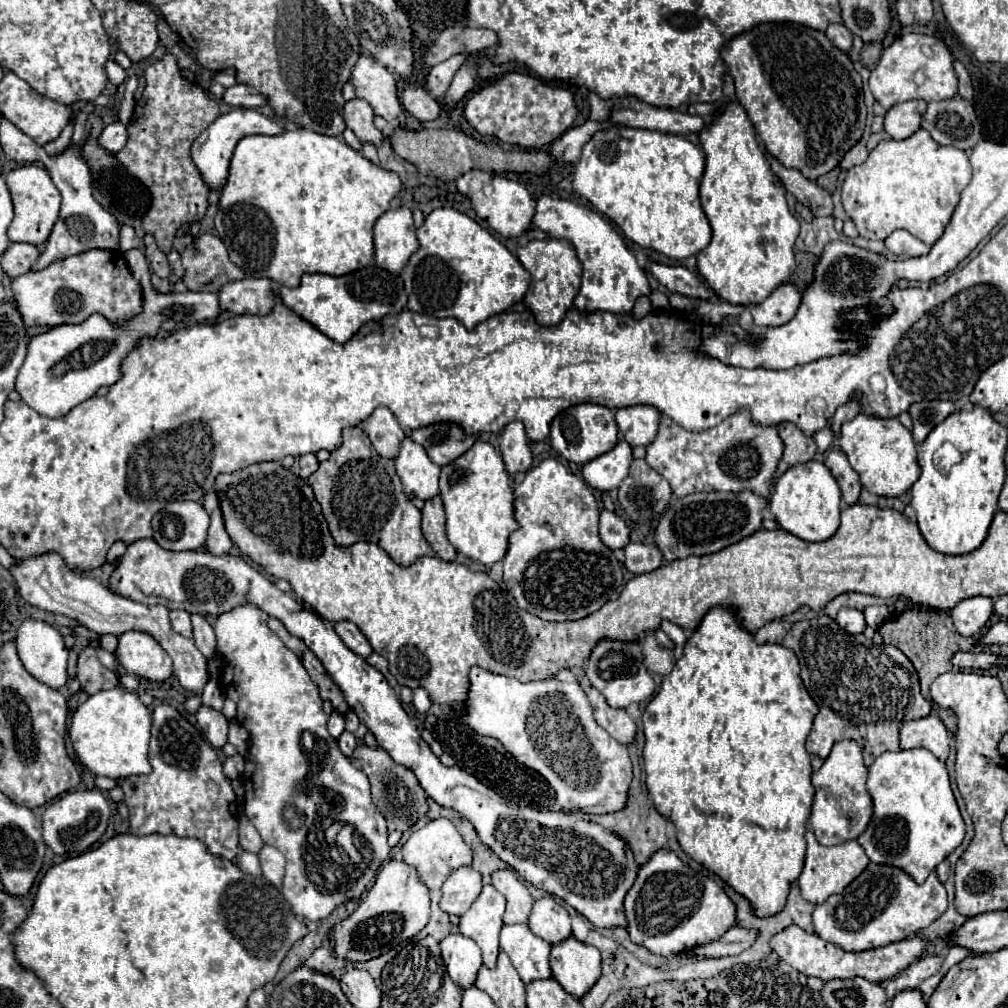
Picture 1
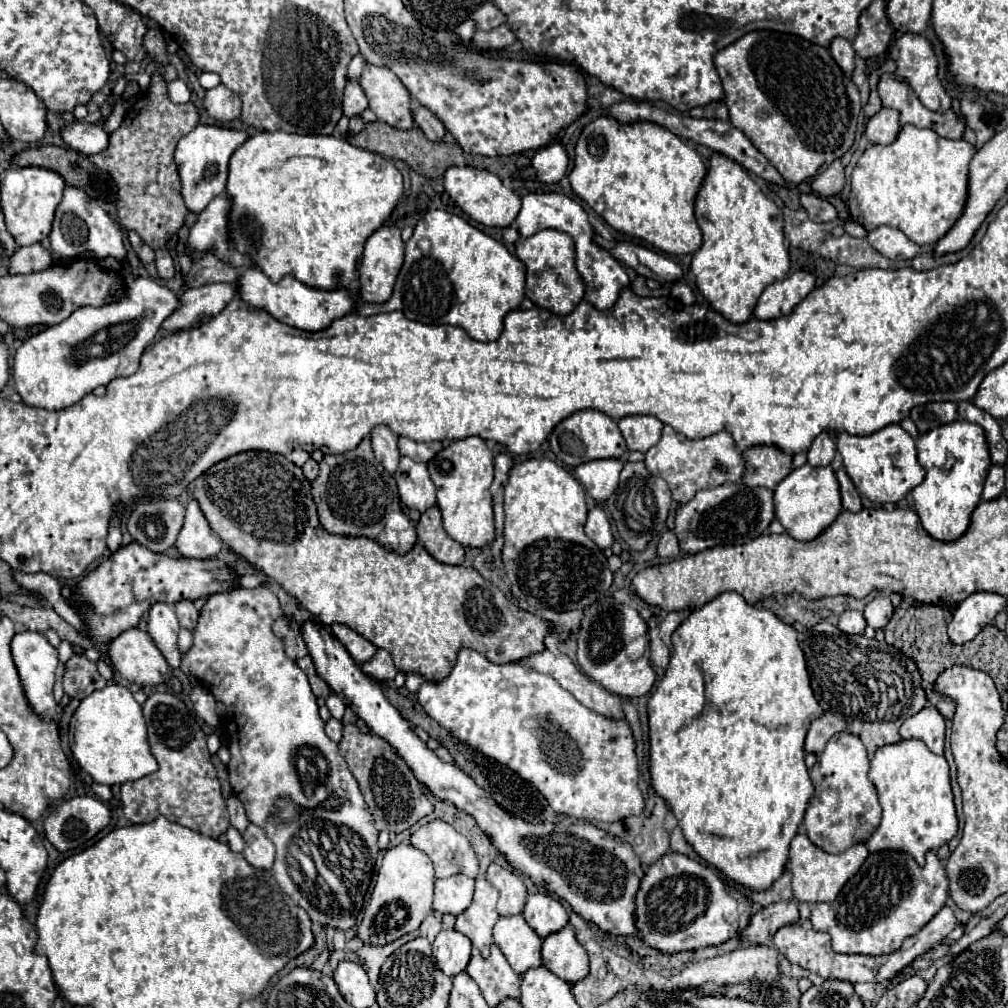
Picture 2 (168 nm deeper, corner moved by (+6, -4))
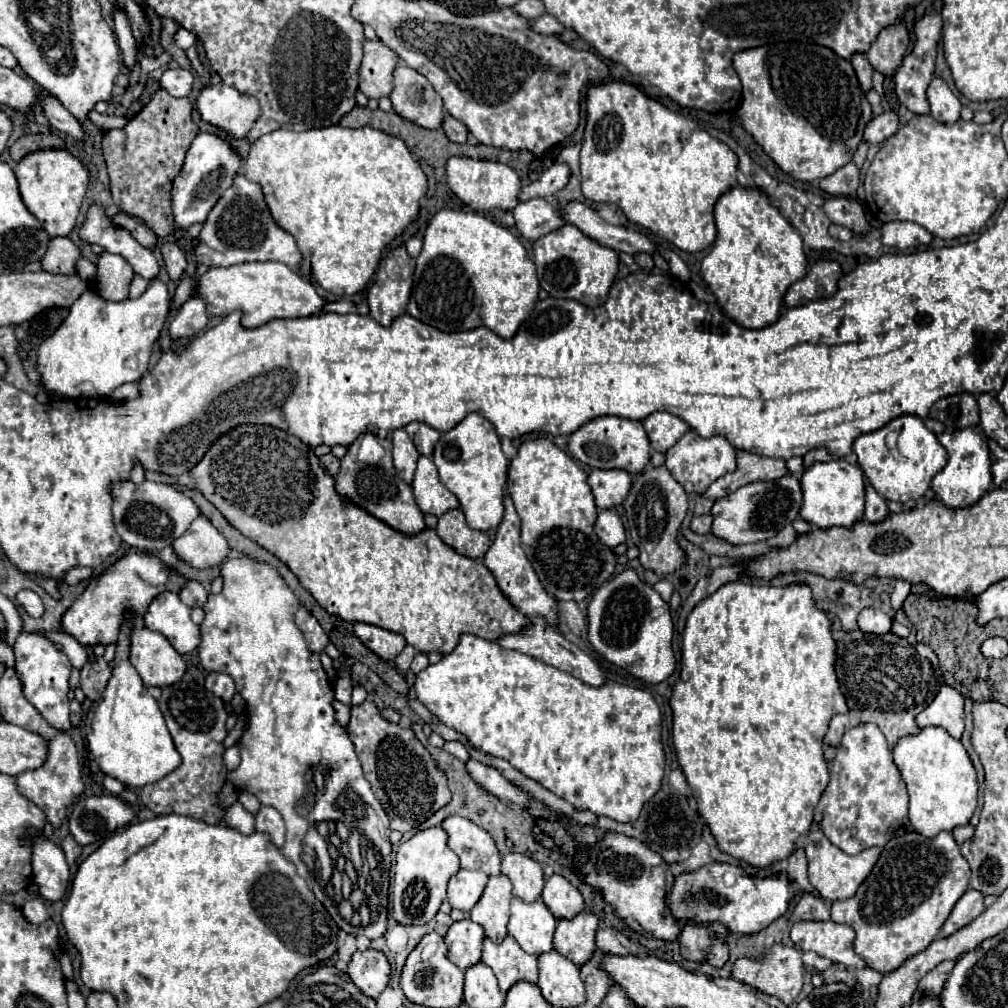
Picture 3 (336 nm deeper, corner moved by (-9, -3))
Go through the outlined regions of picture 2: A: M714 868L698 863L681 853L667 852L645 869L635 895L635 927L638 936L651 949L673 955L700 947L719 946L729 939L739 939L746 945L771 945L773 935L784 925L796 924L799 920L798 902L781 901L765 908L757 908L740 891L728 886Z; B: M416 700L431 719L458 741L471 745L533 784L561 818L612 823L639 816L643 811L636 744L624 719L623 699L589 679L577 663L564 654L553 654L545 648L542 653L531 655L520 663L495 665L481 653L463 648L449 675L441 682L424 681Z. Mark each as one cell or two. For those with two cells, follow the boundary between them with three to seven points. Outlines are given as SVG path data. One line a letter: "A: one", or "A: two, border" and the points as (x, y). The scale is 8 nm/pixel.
A: two, border (753, 910), (748, 922), (736, 938)
B: two, border (520, 663), (527, 663), (540, 672), (550, 674), (589, 709), (614, 719), (623, 718)

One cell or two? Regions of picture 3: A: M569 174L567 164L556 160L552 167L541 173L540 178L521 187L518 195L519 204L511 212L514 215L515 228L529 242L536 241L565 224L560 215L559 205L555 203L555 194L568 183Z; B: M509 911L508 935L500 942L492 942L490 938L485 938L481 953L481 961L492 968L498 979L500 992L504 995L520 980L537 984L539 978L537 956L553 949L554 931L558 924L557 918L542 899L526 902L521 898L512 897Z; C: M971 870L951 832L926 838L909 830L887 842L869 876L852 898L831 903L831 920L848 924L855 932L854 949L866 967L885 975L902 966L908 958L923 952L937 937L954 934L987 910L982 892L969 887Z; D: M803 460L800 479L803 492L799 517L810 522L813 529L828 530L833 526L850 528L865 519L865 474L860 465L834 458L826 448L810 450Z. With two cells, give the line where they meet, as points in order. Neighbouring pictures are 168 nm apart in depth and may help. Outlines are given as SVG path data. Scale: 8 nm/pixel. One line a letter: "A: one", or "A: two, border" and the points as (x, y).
A: two, border (554, 202), (535, 197), (519, 203)
B: two, border (508, 935), (511, 935), (526, 951), (536, 956)
C: two, border (969, 887), (955, 902), (939, 929), (939, 936)
D: two, border (833, 458), (827, 461), (816, 461), (803, 471)

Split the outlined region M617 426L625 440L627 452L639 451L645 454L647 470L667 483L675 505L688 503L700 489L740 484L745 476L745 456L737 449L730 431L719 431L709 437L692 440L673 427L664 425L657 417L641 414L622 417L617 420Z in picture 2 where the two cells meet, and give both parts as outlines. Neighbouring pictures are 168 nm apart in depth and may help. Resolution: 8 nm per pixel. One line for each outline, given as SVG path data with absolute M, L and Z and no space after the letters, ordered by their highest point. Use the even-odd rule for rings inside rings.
M627 415L617 420L625 440L627 452L639 451L645 453L657 445L661 438L664 424L653 415Z
M664 425L657 445L648 449L644 454L644 464L647 470L667 483L675 505L688 503L700 489L740 484L746 471L745 456L737 449L730 431L726 430L703 439L692 440L681 435L673 427Z

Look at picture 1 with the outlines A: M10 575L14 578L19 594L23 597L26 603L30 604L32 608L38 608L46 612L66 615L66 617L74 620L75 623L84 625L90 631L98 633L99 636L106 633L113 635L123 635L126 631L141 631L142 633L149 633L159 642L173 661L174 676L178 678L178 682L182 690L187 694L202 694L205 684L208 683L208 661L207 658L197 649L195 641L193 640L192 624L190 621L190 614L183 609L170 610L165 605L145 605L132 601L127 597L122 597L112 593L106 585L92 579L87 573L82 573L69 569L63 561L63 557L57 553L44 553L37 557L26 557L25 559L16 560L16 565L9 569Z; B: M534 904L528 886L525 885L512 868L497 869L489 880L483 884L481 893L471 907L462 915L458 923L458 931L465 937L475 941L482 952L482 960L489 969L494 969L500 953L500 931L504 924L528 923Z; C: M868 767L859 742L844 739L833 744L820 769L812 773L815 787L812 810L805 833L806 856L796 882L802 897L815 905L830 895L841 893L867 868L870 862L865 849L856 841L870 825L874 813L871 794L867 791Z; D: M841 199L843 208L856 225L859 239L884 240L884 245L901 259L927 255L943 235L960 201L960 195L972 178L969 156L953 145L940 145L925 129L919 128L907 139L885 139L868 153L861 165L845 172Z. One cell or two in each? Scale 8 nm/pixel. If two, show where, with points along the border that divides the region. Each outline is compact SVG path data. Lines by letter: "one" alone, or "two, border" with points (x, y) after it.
A: two, border (170, 610), (168, 612), (170, 626), (176, 632), (191, 638)
B: two, border (489, 880), (505, 900), (505, 908), (502, 915), (503, 924)
C: two, border (810, 827), (814, 836), (825, 845), (839, 844), (852, 838), (855, 840)
D: two, border (884, 240), (896, 228), (905, 228), (930, 247)

